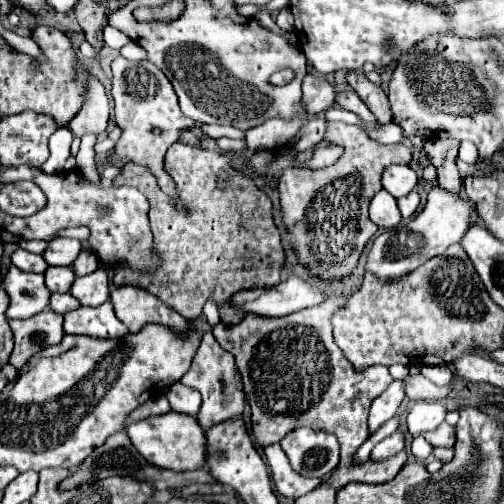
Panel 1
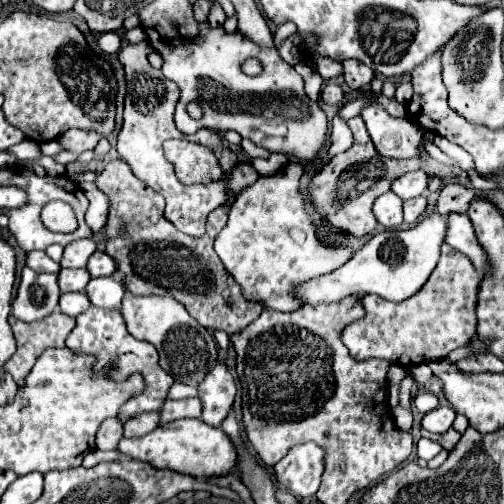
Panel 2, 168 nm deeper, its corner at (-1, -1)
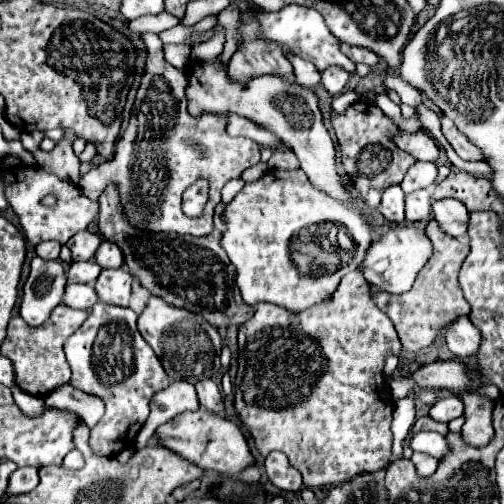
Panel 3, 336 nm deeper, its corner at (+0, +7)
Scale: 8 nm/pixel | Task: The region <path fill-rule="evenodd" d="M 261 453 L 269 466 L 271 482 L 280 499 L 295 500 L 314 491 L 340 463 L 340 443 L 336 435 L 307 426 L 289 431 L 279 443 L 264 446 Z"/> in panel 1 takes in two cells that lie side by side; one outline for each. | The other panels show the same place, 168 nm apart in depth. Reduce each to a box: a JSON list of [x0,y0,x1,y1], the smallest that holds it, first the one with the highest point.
[[279,427,340,479],[261,443,324,499]]

